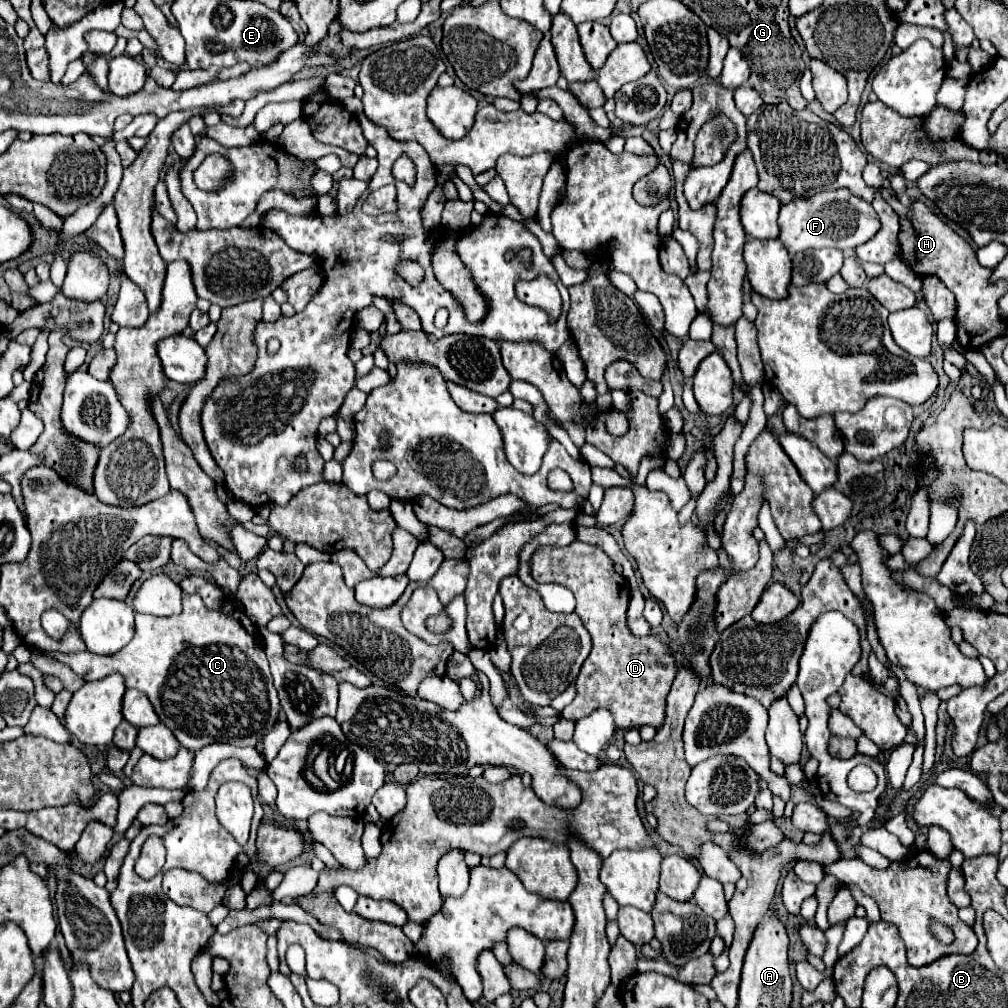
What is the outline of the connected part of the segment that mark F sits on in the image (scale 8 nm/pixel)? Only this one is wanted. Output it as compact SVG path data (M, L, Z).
M848 189L822 191L810 199L798 199L780 207L780 241L786 245L790 255L804 249L820 249L820 247L836 247L842 251L856 249L866 243L880 231L880 219L870 203L864 199L856 199Z

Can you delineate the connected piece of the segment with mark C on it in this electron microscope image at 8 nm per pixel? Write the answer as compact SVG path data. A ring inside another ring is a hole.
M196 593L184 595L182 607L182 613L172 617L136 613L136 633L128 647L122 647L116 655L92 655L90 651L82 651L78 655L42 653L28 647L23 641L21 645L33 654L46 655L64 664L68 663L68 667L76 671L76 675L80 675L84 681L96 681L106 675L120 673L124 677L124 685L142 691L150 699L160 721L174 733L178 743L190 751L198 751L208 743L254 747L272 729L280 713L280 701L272 683L268 659L256 637L256 627L246 627L242 623L242 613L230 603L225 603L216 610L206 609L200 595Z

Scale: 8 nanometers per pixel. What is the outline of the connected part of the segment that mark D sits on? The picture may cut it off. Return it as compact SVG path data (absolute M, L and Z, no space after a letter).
M574 541L568 547L542 547L532 557L532 577L538 583L560 583L560 585L568 587L576 598L576 613L580 615L584 627L592 635L592 653L588 655L588 659L584 661L582 669L580 669L580 675L576 677L578 695L562 711L562 717L578 721L578 719L590 715L594 709L604 707L614 713L616 727L622 727L622 729L632 729L632 727L640 729L642 725L660 727L664 721L664 701L666 701L670 685L676 677L674 655L672 655L672 649L670 647L664 649L664 643L660 643L656 637L636 639L628 633L626 607L628 607L628 599L630 599L630 589L628 589L628 581L624 579L624 575L618 575L614 571L612 559L602 549L582 543L582 541Z

